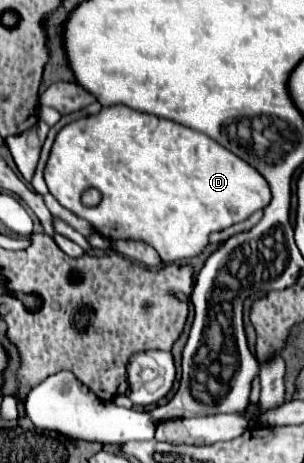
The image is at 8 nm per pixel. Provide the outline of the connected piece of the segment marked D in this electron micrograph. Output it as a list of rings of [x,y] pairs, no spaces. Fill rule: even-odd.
[[[107,106],[101,108],[99,114],[83,116],[65,126],[51,148],[45,166],[45,182],[49,192],[65,208],[91,222],[107,240],[143,240],[159,252],[165,264],[197,256],[207,246],[211,232],[243,222],[255,210],[263,210],[271,200],[265,178],[245,160],[217,146],[213,138],[179,126],[173,120],[137,112],[127,106]],[[87,188],[97,188],[103,194],[99,206],[85,208],[81,204],[81,194]]]

